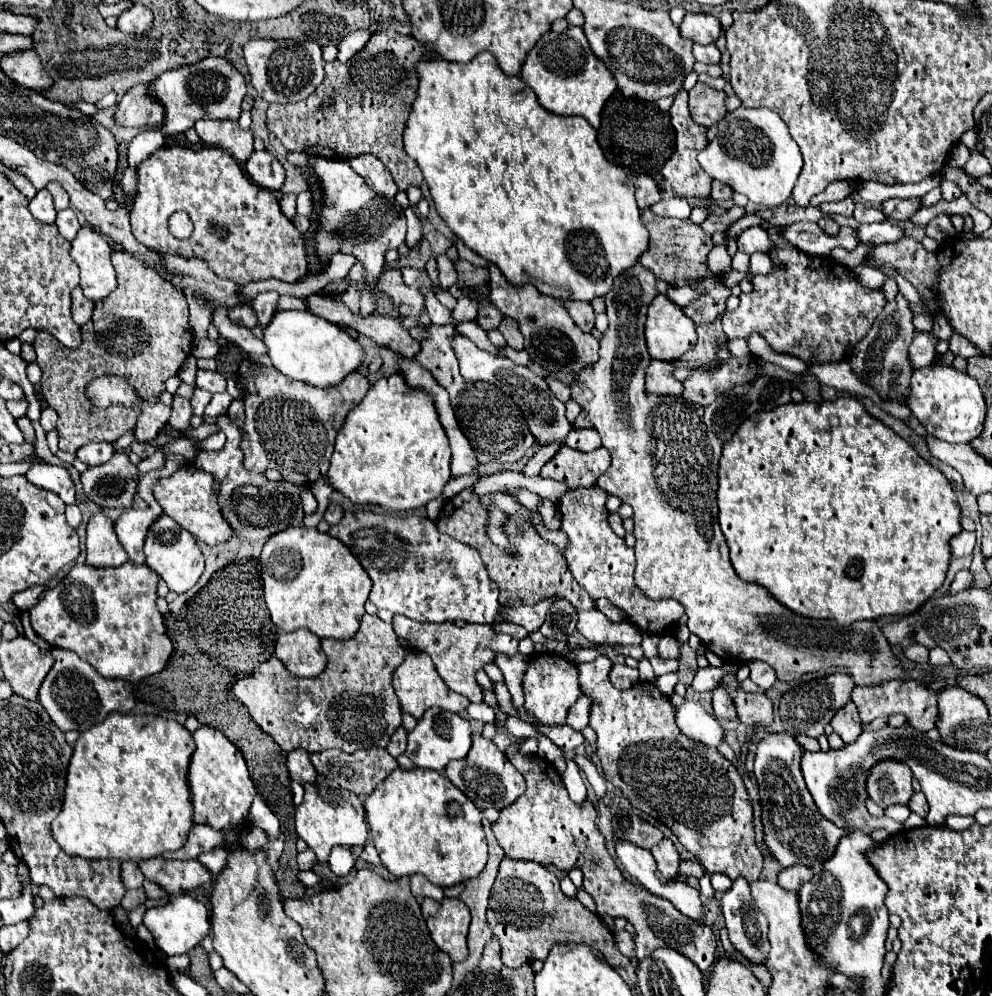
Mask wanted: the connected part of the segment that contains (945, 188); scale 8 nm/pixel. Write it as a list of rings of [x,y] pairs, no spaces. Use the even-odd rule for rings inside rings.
[[[941,179],[941,191],[943,191],[943,199],[945,201],[953,201],[961,195],[961,189],[957,189],[957,185],[953,181],[947,181],[947,179]]]

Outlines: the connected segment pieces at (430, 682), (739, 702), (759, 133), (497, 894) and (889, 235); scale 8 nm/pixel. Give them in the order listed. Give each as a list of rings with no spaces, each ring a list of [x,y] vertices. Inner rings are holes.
[[[409,651],[407,659],[393,673],[393,687],[395,687],[395,693],[399,697],[401,709],[439,707],[439,709],[445,709],[445,711],[451,711],[451,713],[461,713],[469,705],[467,697],[463,697],[455,691],[449,691],[449,687],[441,681],[431,657],[427,653],[421,653],[421,651]]]
[[[719,681],[717,687],[723,687],[733,697],[733,703],[737,707],[737,715],[739,715],[741,723],[753,725],[753,727],[757,727],[757,725],[769,727],[771,725],[771,721],[773,721],[773,703],[763,693],[747,693],[743,689],[725,685],[723,681]]]
[[[739,107],[727,113],[717,123],[717,135],[699,153],[699,165],[707,175],[733,187],[733,191],[747,195],[751,203],[761,207],[779,207],[791,197],[793,185],[801,173],[801,153],[797,143],[789,137],[787,125],[771,109]]]
[[[505,857],[499,865],[499,875],[489,897],[487,923],[501,945],[501,959],[507,967],[521,967],[535,959],[543,961],[555,943],[583,943],[601,951],[613,967],[629,965],[629,959],[617,949],[613,933],[603,921],[585,909],[577,899],[569,899],[559,889],[559,877],[543,865],[529,861],[513,861]]]
[[[883,221],[883,223],[869,223],[869,225],[859,225],[855,229],[855,235],[859,239],[859,243],[873,243],[873,245],[881,245],[881,243],[891,243],[903,237],[903,231],[891,223],[891,221]]]

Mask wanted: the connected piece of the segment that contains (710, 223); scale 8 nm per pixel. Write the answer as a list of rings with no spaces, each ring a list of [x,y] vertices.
[[[733,207],[733,209],[729,209],[729,211],[725,211],[723,215],[709,215],[701,225],[703,225],[703,229],[709,233],[709,235],[713,235],[715,231],[727,231],[729,229],[729,225],[731,223],[735,223],[735,221],[739,221],[741,217],[745,217],[745,207]]]

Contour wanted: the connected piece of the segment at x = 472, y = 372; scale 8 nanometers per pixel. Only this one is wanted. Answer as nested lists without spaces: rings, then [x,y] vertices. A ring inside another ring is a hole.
[[[455,331],[453,337],[451,337],[451,345],[453,345],[453,351],[455,351],[455,357],[459,361],[459,369],[461,369],[461,375],[467,379],[467,381],[485,381],[485,383],[493,383],[497,385],[499,389],[503,389],[505,393],[509,393],[513,397],[513,401],[521,407],[525,419],[527,419],[527,425],[531,429],[531,433],[535,435],[535,439],[541,443],[541,445],[547,445],[547,443],[553,443],[553,441],[565,441],[567,433],[571,431],[571,423],[567,421],[565,417],[565,405],[549,391],[549,385],[547,381],[537,375],[535,371],[531,371],[529,367],[521,367],[521,365],[515,365],[511,359],[507,357],[497,357],[497,355],[491,355],[483,349],[479,349],[469,337],[465,337],[463,333]]]

